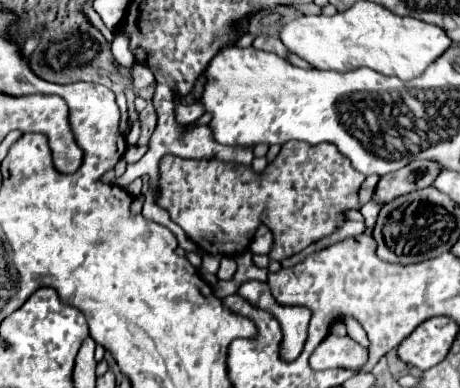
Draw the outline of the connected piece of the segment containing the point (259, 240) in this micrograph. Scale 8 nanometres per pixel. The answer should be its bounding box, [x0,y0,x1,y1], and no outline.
[250,224,273,255]

